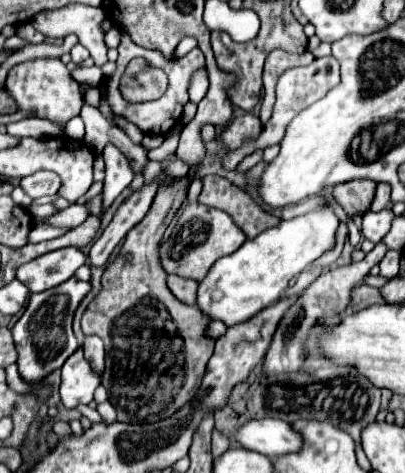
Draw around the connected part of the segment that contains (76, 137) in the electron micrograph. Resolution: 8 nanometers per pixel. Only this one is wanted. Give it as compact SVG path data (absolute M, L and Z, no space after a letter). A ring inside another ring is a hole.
M81 117L71 119L71 121L65 125L65 137L73 139L73 141L83 141L83 137L85 137L85 127L83 127Z

